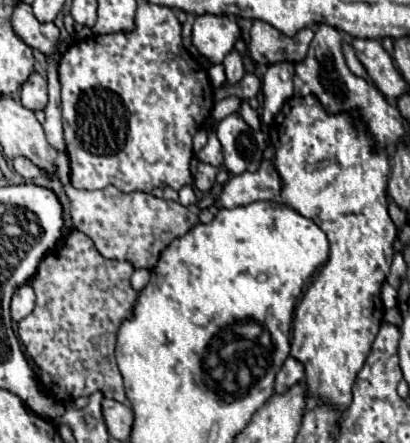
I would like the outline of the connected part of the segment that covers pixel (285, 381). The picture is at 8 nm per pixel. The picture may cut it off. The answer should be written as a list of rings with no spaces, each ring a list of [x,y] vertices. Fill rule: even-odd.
[[[288,357],[284,361],[284,365],[282,365],[282,369],[276,375],[274,389],[276,389],[276,393],[284,393],[284,391],[288,391],[292,385],[296,385],[302,379],[304,379],[302,363],[298,359],[294,359],[294,357]]]

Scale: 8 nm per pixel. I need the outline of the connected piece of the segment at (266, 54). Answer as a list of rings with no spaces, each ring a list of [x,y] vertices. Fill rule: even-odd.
[[[254,21],[250,31],[248,51],[256,63],[264,63],[264,65],[274,65],[278,61],[298,63],[306,57],[312,35],[314,35],[312,29],[304,27],[294,37],[286,37],[272,25],[264,21]]]

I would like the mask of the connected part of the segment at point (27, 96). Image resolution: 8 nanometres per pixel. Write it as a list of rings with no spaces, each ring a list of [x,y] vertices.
[[[32,73],[26,83],[22,83],[20,87],[20,97],[22,97],[22,105],[30,111],[38,111],[38,109],[46,109],[48,103],[48,89],[46,89],[46,79],[38,73]]]

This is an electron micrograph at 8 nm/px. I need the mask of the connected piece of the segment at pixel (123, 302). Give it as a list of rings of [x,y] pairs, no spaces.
[[[76,229],[68,233],[60,249],[50,251],[42,259],[34,279],[30,281],[30,285],[36,291],[36,309],[18,323],[18,335],[28,357],[38,367],[42,387],[46,387],[50,399],[64,403],[78,397],[90,397],[96,391],[102,391],[104,397],[108,399],[126,401],[122,375],[114,359],[114,345],[122,321],[132,317],[138,299],[138,291],[134,291],[130,285],[132,273],[134,273],[134,265],[130,265],[128,261],[104,259],[94,247],[92,239]]]

